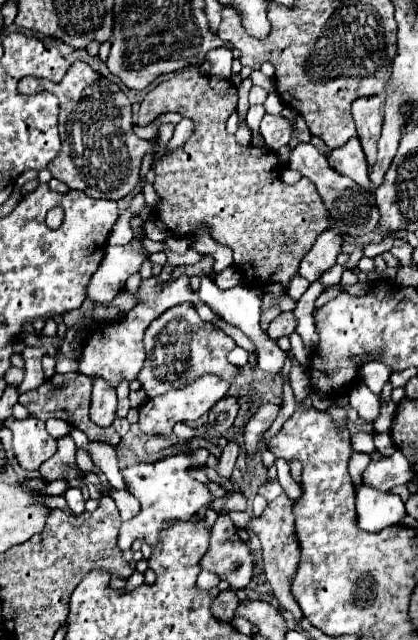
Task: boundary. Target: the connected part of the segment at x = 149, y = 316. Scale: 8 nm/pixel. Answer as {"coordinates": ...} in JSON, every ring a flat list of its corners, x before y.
{"coordinates":[[166,265,158,277,152,277,148,281,142,281,142,287,136,293,138,305,128,315,124,315,120,321,104,323,104,329,94,329,94,335,86,341,84,351,82,351,80,359,78,359,80,373,84,373,88,377,104,377,112,387,116,387,120,379,126,379,126,381,136,379,136,375,142,369,142,363,146,359,144,343,142,343,142,337,144,337,146,327,158,315,162,315,166,309,170,309,174,305,180,305,180,303,186,303,186,301,196,301,196,295,190,289,190,281,188,281,186,275,178,277,172,283,168,283,162,291,156,289,156,283,158,281,168,281,170,279,170,271,172,271,172,267]]}

